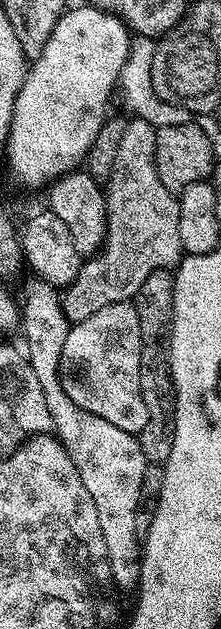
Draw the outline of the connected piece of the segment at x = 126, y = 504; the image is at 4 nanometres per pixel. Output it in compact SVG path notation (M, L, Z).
M28 277L22 287L17 289L16 299L24 329L26 325L25 352L40 379L48 415L52 415L53 432L68 451L72 463L76 463L80 479L96 503L96 519L100 519L100 535L104 535L104 547L108 547L108 563L114 584L119 590L133 590L138 584L142 566L140 533L134 528L140 522L140 483L144 479L148 458L142 454L142 445L135 434L120 431L120 427L112 427L108 419L100 419L100 415L92 415L92 411L76 407L58 380L58 356L62 353L68 328L62 312L59 288L47 281Z

